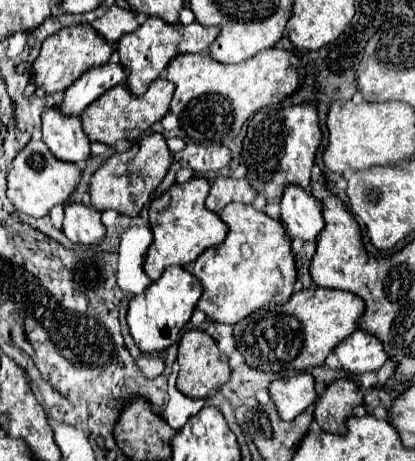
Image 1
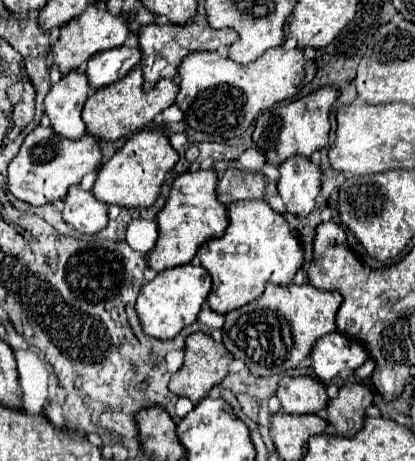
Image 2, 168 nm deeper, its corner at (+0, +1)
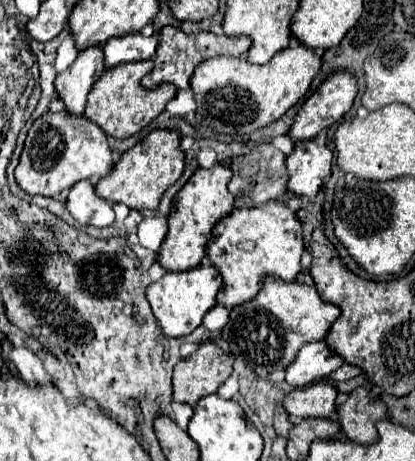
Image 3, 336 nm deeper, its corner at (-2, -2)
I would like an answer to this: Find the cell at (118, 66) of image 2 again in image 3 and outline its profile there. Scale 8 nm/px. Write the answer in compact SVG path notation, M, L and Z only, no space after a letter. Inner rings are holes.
M142 32L128 34L122 38L112 38L110 42L104 44L106 66L110 68L120 62L150 60L156 54L156 46L158 46L156 36L144 36Z

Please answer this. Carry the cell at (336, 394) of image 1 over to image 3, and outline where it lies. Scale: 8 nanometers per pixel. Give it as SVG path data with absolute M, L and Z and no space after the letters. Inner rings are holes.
M356 388L348 400L338 406L338 418L346 436L358 444L378 442L376 422L388 416L388 408L380 398L372 398L366 388Z

